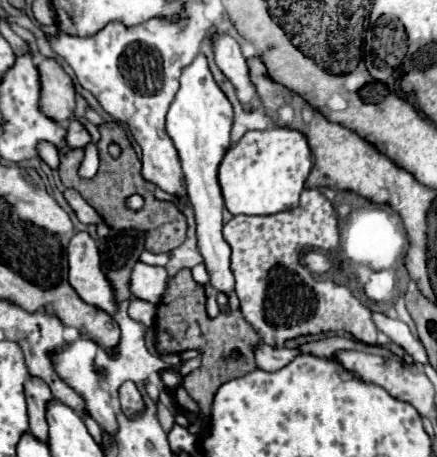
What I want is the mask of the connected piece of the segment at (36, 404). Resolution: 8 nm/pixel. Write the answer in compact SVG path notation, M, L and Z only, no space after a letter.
M29 375L25 383L25 397L27 397L27 411L29 411L29 431L47 441L47 423L45 423L45 403L53 397L49 385L41 377Z

